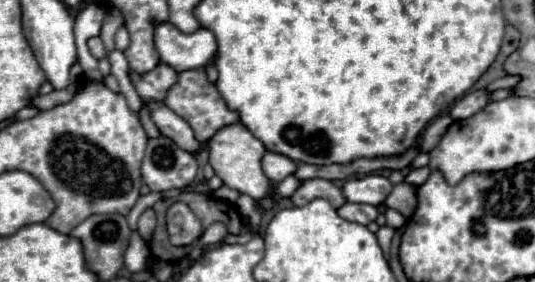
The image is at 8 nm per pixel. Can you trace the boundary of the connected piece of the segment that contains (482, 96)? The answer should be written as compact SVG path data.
M485 90L469 92L453 102L453 106L449 108L449 116L453 120L465 120L465 118L473 116L475 112L483 110L487 106L487 102L489 102L489 94Z

